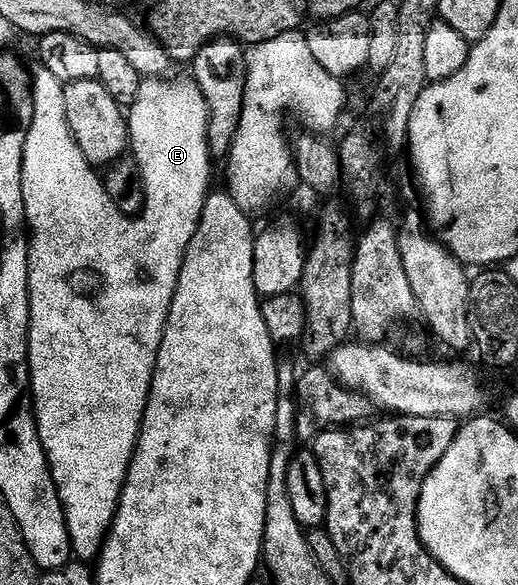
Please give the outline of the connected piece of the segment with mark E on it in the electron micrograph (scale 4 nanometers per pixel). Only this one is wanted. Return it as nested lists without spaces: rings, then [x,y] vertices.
[[[42,65],[33,71],[31,96],[33,97],[33,125],[27,130],[25,153],[23,154],[23,196],[27,210],[29,228],[29,365],[31,366],[31,398],[35,408],[35,424],[41,445],[45,449],[47,463],[51,466],[51,476],[59,494],[59,500],[65,513],[65,525],[71,542],[71,554],[79,561],[98,560],[99,550],[107,535],[111,532],[111,523],[119,508],[119,498],[127,480],[127,470],[131,458],[135,456],[135,446],[139,440],[139,430],[143,424],[143,414],[147,408],[147,398],[151,388],[151,379],[155,375],[157,353],[165,333],[169,309],[177,289],[181,265],[189,249],[189,241],[199,228],[199,217],[203,214],[209,192],[212,190],[211,166],[213,160],[207,144],[207,126],[209,113],[205,97],[195,84],[194,78],[175,79],[176,77],[144,78],[139,85],[137,101],[129,108],[129,126],[131,128],[130,150],[143,175],[143,188],[147,202],[138,217],[123,215],[117,205],[107,196],[100,172],[91,166],[75,144],[73,133],[69,129],[69,120],[65,117],[65,84],[57,81],[49,69]]]

